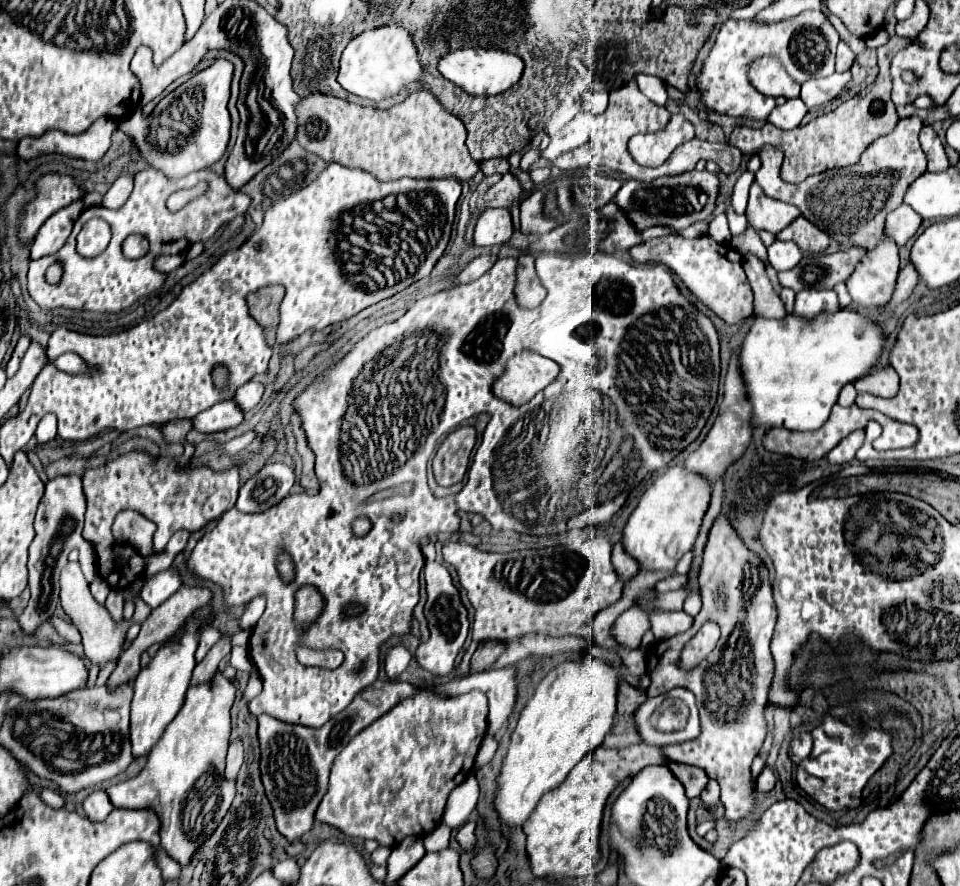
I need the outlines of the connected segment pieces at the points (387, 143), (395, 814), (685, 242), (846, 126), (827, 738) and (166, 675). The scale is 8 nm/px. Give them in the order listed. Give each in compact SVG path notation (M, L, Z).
M415 91L399 105L389 109L361 107L333 95L313 93L297 105L295 139L309 153L319 155L327 163L341 163L371 173L379 181L395 181L403 177L431 179L457 177L469 181L479 163L471 159L465 145L465 125L445 111L437 97L427 91Z
M425 683L425 689L399 701L389 713L353 737L349 745L337 755L331 769L329 791L323 797L315 819L339 829L349 837L375 839L385 847L397 845L411 835L429 835L441 821L449 793L461 781L465 781L469 769L473 767L485 729L487 701L481 691L469 691L457 697L437 697L435 683Z
M665 235L647 243L639 243L629 253L637 263L659 261L667 265L677 273L677 277L691 289L691 293L697 299L701 299L709 309L715 311L717 317L721 317L725 323L739 323L753 313L753 293L749 289L741 263L729 261L725 257L727 251L729 249L723 249L723 245L713 241L709 235L695 237L695 239Z
M893 35L883 47L877 49L879 55L879 77L873 85L865 87L861 93L857 93L855 97L851 97L849 101L841 103L835 111L817 117L815 121L791 129L791 131L781 131L769 123L765 123L761 129L749 129L749 127L737 127L731 133L729 143L737 149L741 149L741 153L745 155L755 155L757 149L761 149L761 145L773 145L779 147L785 153L785 161L781 167L781 177L785 183L801 183L805 181L809 175L815 173L823 173L827 169L835 169L835 167L847 167L859 161L861 153L867 149L867 145L893 131L897 125L897 113L895 113L895 105L891 101L891 73L889 73L889 65L891 59L897 51L901 51L905 45L909 45L909 41Z
M827 721L827 729L813 729L813 751L807 759L797 765L797 785L813 797L819 805L829 811L841 811L847 807L861 805L861 791L873 773L887 761L893 753L891 735L883 729L873 729L871 733L855 733L849 725L841 721Z
M211 607L197 609L185 631L179 637L173 637L161 645L155 657L149 661L147 667L141 669L137 679L133 681L133 701L131 701L131 743L133 755L141 757L151 751L151 747L159 741L161 731L173 721L177 711L185 701L185 691L191 681L191 673L195 667L195 651L199 647L199 633L205 625L211 625L215 613Z

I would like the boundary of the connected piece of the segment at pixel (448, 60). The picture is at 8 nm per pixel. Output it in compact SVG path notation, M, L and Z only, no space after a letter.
M465 47L447 53L439 61L439 71L441 75L469 91L471 95L499 95L507 91L511 85L515 85L523 73L523 59L515 53L501 51L501 49L475 49L475 47Z

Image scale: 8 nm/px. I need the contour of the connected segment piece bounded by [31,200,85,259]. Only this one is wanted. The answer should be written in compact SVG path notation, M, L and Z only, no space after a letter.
M77 200L63 209L59 209L57 213L53 213L45 225L41 225L39 233L35 235L33 243L31 243L31 259L41 259L45 255L55 253L57 249L61 249L61 245L65 245L67 237L71 235L73 223L77 221L77 217L81 215L81 211L85 210L82 200Z

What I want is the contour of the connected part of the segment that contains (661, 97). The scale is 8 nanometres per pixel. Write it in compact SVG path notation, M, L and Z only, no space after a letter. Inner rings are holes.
M637 75L637 83L641 93L653 101L655 105L665 105L667 103L667 85L653 75Z

